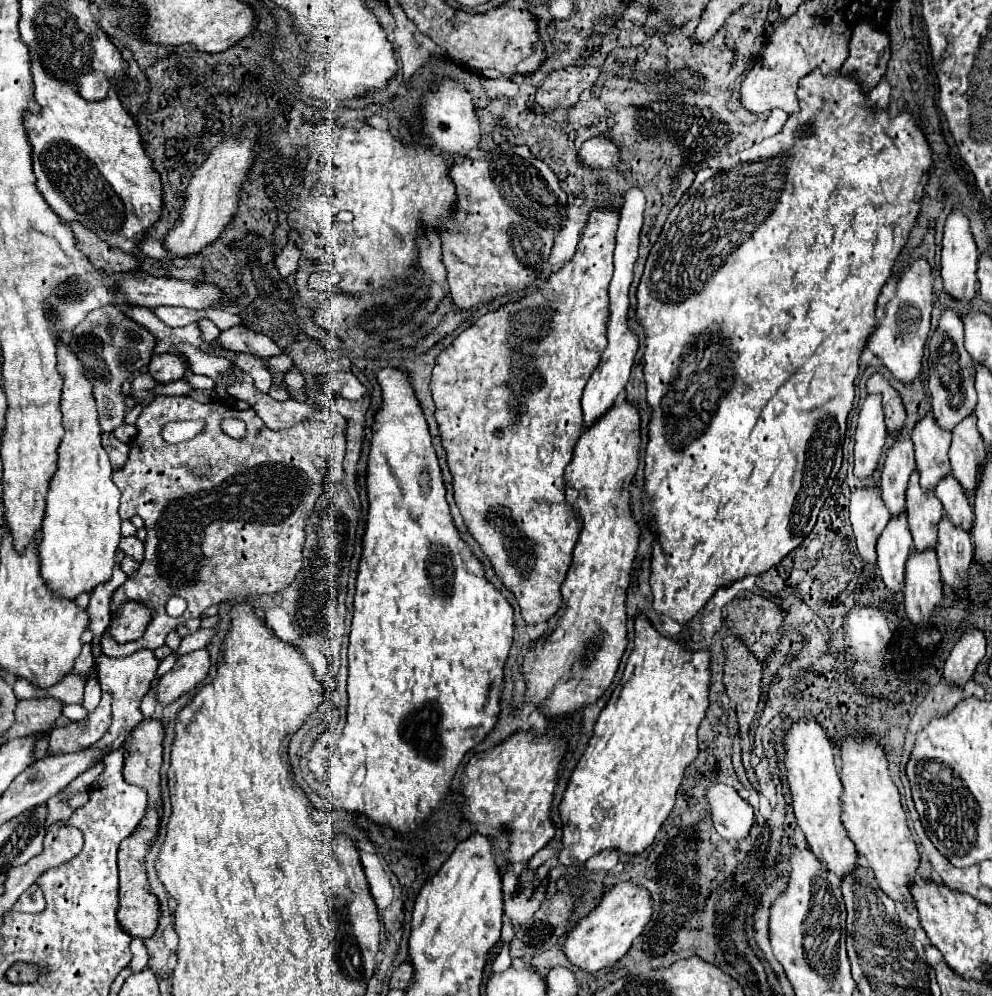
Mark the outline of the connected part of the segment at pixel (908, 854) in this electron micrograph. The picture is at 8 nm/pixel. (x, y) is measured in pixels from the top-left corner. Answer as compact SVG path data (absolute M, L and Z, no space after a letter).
M852 733L840 743L840 779L844 785L842 793L842 823L856 845L856 851L866 857L868 867L874 871L880 889L896 903L914 905L908 881L916 875L918 849L914 837L906 825L906 813L900 803L900 793L890 779L888 761L876 737Z

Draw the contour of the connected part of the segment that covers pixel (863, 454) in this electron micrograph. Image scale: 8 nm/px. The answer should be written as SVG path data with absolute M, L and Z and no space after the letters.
M872 393L864 399L854 439L854 475L858 479L866 479L874 473L886 441L884 409L882 397L878 393Z

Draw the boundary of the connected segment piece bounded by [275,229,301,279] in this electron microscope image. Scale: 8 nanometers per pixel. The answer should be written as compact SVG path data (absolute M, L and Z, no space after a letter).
M290 229L288 236L291 236L288 237L288 243L275 260L280 276L283 279L297 270L298 261L301 256L301 251L295 247L295 241L299 238L299 234L296 230Z

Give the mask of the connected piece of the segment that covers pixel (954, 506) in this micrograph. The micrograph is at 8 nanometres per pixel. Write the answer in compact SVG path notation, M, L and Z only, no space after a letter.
M946 475L942 481L938 481L934 493L940 499L940 503L944 505L944 515L954 525L960 525L962 529L970 531L974 515L972 515L970 501L968 501L962 485L952 475Z

